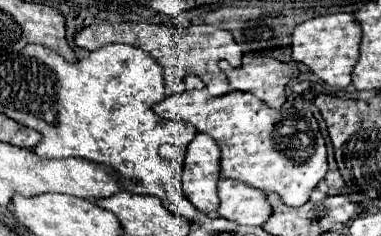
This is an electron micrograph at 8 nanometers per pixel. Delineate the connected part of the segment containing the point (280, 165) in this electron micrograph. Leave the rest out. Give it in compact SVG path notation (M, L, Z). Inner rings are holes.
M230 92L204 102L184 102L180 96L166 96L154 104L154 110L162 118L186 120L198 128L198 132L212 134L222 148L222 176L242 180L264 192L278 192L288 206L302 206L308 202L310 192L326 176L326 142L316 118L310 112L310 120L294 106L282 110L268 108L254 94Z

